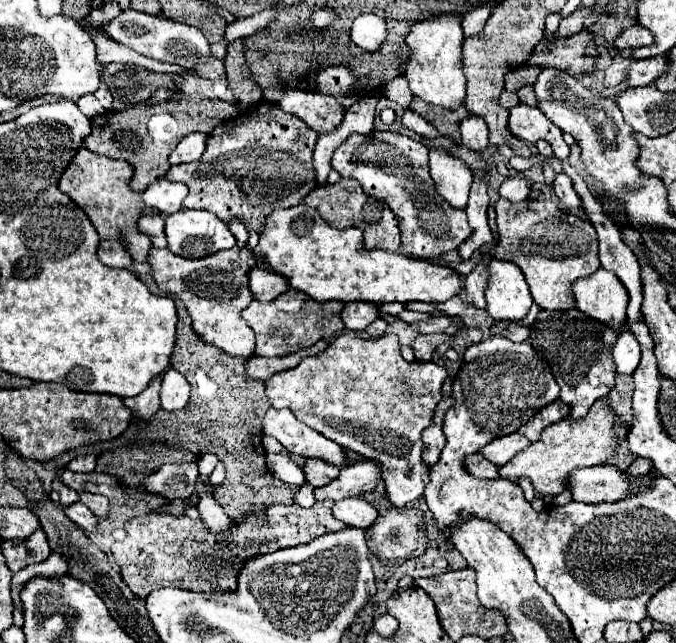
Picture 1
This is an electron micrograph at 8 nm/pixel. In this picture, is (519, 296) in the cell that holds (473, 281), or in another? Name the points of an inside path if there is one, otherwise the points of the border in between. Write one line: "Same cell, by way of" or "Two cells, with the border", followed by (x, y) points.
Two cells, with the border (486, 309), (486, 299), (484, 296), (484, 292), (487, 288), (488, 281), (487, 266)

